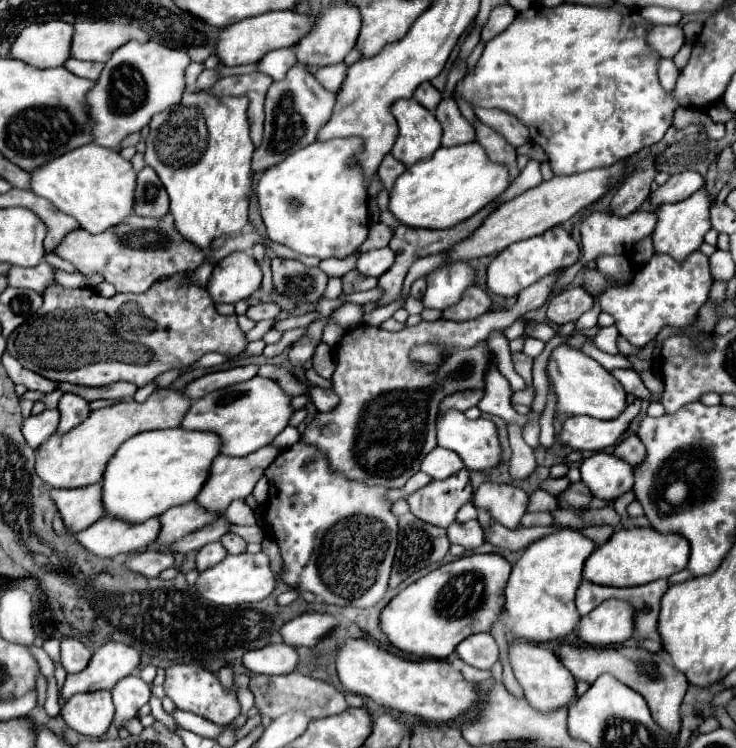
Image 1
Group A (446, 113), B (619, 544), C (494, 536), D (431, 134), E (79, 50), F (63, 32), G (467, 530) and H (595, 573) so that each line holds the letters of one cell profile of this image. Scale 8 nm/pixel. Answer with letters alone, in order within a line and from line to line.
A
B H
C
D
E
F
G

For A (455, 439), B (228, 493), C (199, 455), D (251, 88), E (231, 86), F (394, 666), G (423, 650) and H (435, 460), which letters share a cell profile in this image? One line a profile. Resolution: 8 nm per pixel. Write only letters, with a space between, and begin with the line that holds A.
A
B
C
D E
F
G
H

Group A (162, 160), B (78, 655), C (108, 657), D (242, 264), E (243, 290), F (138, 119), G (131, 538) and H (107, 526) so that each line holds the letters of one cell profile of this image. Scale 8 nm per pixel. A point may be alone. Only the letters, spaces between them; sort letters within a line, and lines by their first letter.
A
B
C
D E
F
G H

